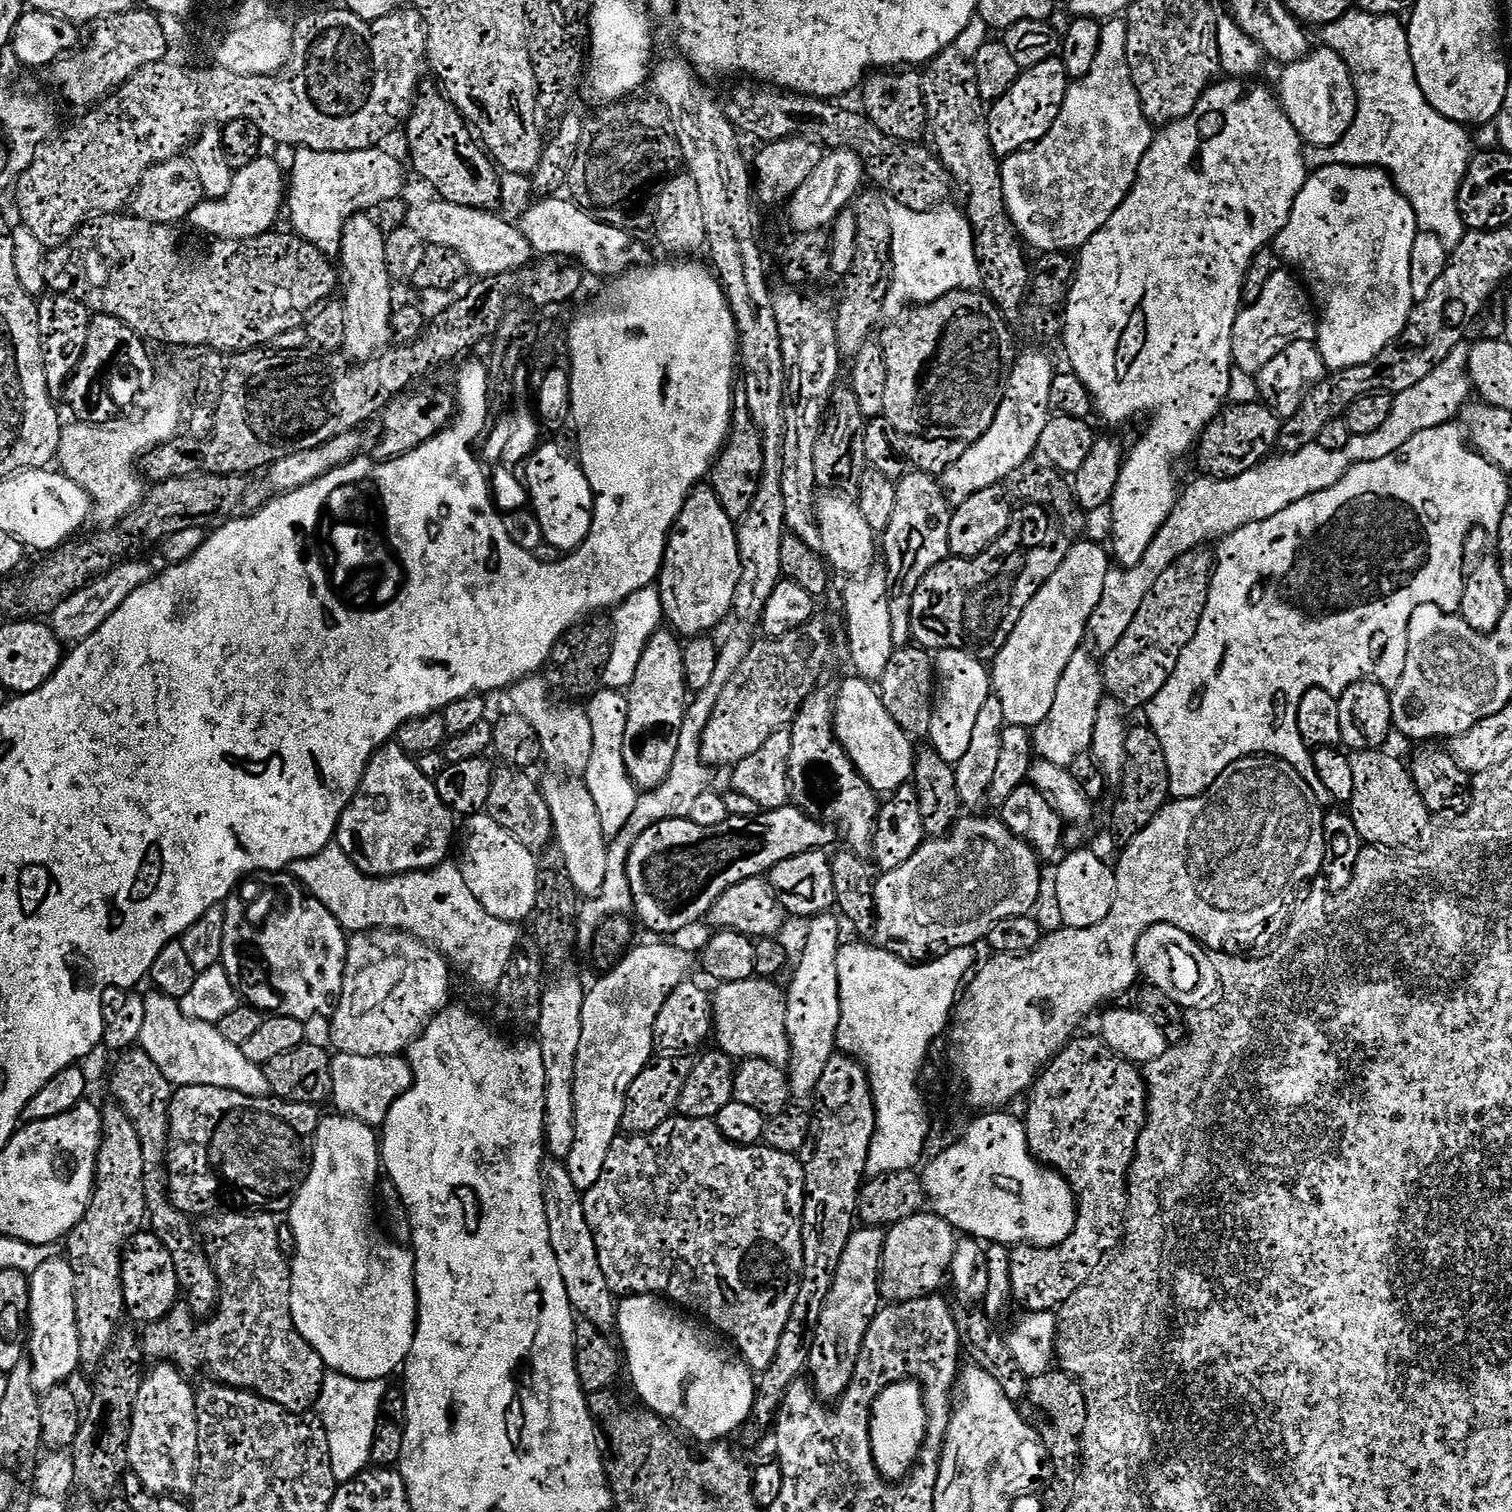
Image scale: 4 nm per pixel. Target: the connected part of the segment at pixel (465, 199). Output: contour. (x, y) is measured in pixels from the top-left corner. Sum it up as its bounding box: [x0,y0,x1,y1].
[406,92,502,209]

